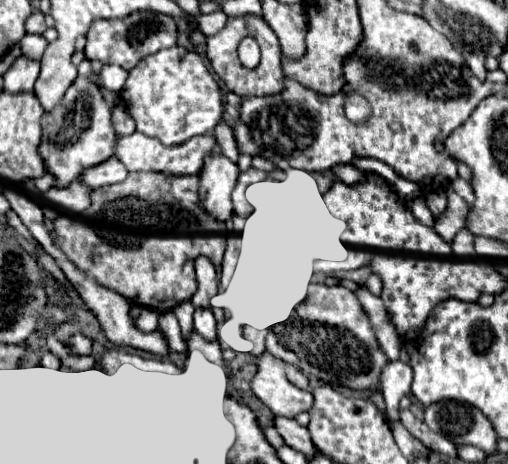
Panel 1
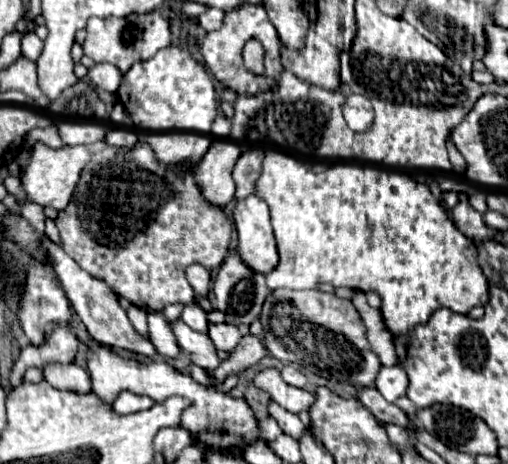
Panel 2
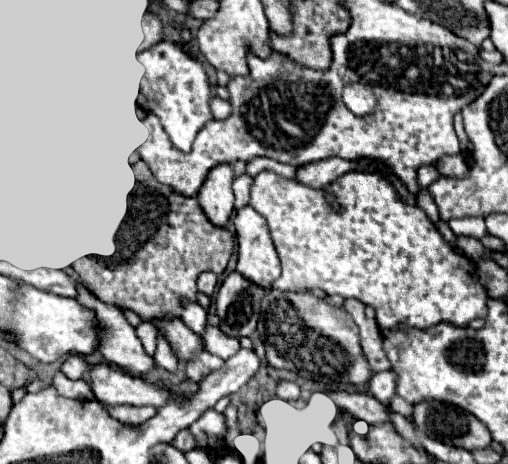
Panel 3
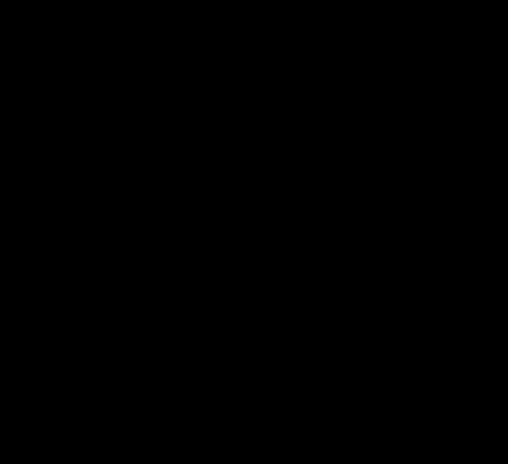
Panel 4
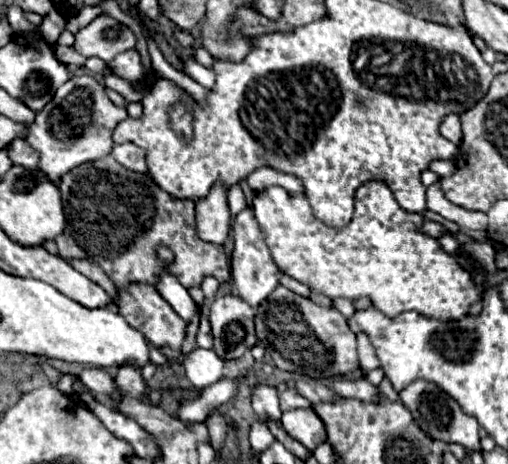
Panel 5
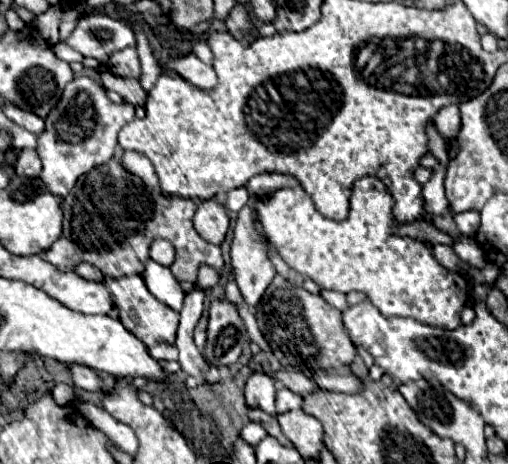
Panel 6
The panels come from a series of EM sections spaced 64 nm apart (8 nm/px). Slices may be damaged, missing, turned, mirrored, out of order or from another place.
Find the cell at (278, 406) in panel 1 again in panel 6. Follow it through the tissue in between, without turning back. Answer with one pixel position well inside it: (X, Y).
(306, 432)

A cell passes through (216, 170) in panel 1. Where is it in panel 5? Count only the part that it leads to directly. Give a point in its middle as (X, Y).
(214, 217)

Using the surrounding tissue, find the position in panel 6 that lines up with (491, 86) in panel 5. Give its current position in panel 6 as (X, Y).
(493, 78)

